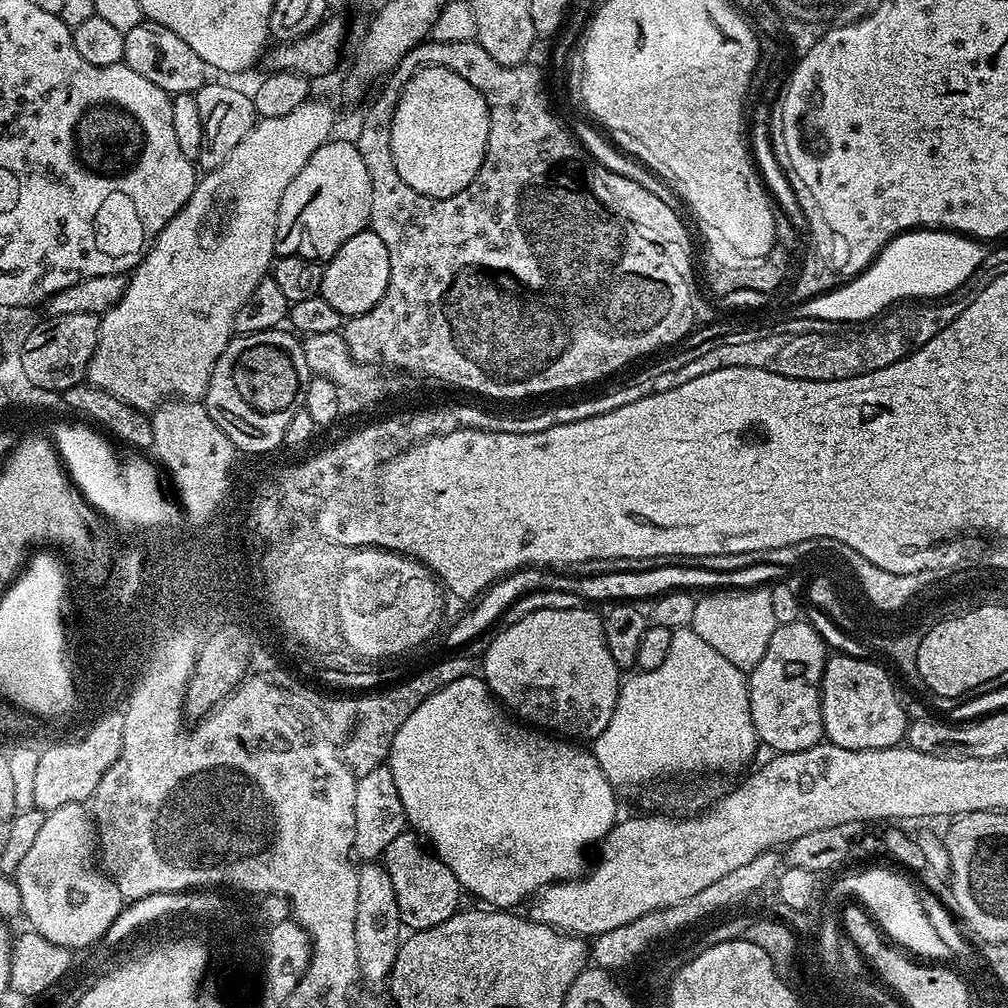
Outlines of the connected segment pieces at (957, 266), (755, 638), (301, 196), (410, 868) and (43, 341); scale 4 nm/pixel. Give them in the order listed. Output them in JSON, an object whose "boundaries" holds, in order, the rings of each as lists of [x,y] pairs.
{"boundaries":[[[[921,229],[893,238],[863,272],[846,279],[839,286],[810,297],[799,305],[802,320],[871,320],[901,302],[943,298],[963,287],[983,262],[986,253],[977,239],[961,233]]],[[[771,587],[709,591],[697,599],[690,627],[702,642],[708,643],[710,650],[718,650],[726,662],[750,670],[762,662],[762,654],[766,654],[766,646],[770,646],[770,638],[778,627],[771,602]]],[[[333,138],[323,144],[310,162],[298,170],[298,178],[286,186],[282,206],[278,206],[278,230],[274,238],[277,257],[301,256],[307,260],[327,262],[354,234],[370,224],[370,170],[351,139]]],[[[406,830],[398,834],[398,838],[386,846],[382,863],[390,874],[390,882],[394,882],[394,898],[398,898],[398,914],[405,929],[421,932],[446,922],[446,918],[461,911],[462,889],[458,878],[454,878],[454,870],[438,859],[415,831]]],[[[95,312],[48,316],[32,333],[24,336],[21,350],[23,368],[35,385],[63,394],[67,388],[87,377],[90,358],[98,346],[99,337],[100,316]]]]}

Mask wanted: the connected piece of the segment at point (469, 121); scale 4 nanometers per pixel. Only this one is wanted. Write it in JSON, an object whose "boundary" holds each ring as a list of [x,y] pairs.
{"boundary":[[[445,67],[417,69],[401,89],[391,122],[391,154],[411,189],[432,198],[450,198],[477,176],[489,140],[489,107],[460,74]]]}

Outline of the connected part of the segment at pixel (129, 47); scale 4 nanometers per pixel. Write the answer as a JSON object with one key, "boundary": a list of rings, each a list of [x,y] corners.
{"boundary":[[[152,21],[141,22],[124,35],[124,59],[128,68],[142,74],[169,95],[196,92],[207,83],[208,67],[198,54],[172,30]]]}

